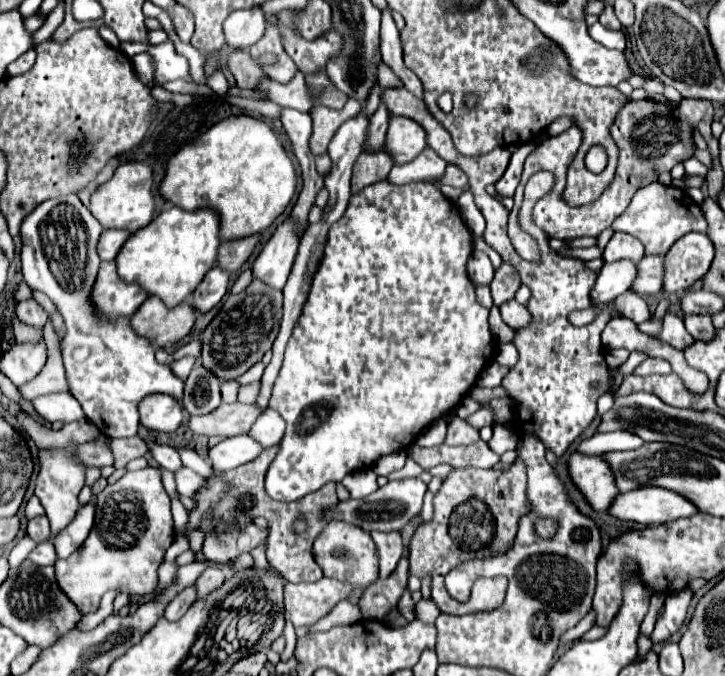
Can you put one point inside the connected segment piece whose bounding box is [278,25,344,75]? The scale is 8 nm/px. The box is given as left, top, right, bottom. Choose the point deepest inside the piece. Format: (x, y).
(310, 58)

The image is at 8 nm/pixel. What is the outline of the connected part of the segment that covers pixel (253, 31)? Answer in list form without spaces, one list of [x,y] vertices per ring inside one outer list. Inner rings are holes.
[[[260,7],[234,11],[224,21],[224,37],[226,45],[232,49],[248,49],[264,35],[266,19]]]

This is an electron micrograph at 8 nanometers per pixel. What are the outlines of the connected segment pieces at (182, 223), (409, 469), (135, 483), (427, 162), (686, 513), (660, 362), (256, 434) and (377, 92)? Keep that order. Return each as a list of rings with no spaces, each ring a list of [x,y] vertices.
[[[172,207],[158,213],[152,223],[128,237],[120,253],[116,255],[116,271],[126,283],[138,283],[150,295],[164,301],[166,307],[188,301],[206,271],[216,265],[218,255],[218,215],[212,209],[184,211]]]
[[[408,459],[406,465],[402,471],[398,473],[392,473],[390,479],[404,479],[404,477],[416,477],[422,473],[422,467],[418,467],[418,464],[414,462],[413,459]]]
[[[146,467],[142,471],[128,471],[96,495],[96,521],[86,543],[68,559],[56,561],[58,587],[82,615],[96,611],[102,595],[116,587],[130,595],[152,593],[158,579],[156,571],[172,541],[170,497],[162,485],[160,469]]]
[[[426,147],[418,155],[418,159],[404,163],[404,165],[394,165],[390,175],[388,175],[388,181],[398,183],[398,185],[422,181],[422,179],[428,179],[428,177],[442,175],[444,167],[446,167],[446,161],[432,147]]]
[[[640,487],[630,493],[620,493],[610,503],[608,513],[620,521],[636,521],[642,525],[662,525],[680,517],[690,517],[698,509],[682,495],[660,489]]]
[[[652,357],[652,359],[646,359],[644,363],[640,363],[636,369],[634,369],[634,375],[654,375],[654,373],[670,373],[670,363],[666,359],[658,359],[658,357]]]
[[[270,407],[256,419],[256,423],[250,429],[250,437],[254,441],[258,441],[264,449],[278,445],[282,435],[284,435],[286,423],[282,423],[282,417],[278,413],[274,413]]]
[[[377,81],[376,84],[373,86],[373,88],[370,91],[370,94],[367,97],[366,106],[363,110],[364,114],[371,118],[371,116],[374,114],[376,109],[378,108],[380,102],[381,102],[381,87],[379,85],[379,82]]]

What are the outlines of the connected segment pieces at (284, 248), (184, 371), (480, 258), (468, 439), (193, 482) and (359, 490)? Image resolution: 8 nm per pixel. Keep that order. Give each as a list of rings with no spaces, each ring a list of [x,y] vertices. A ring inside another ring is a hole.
[[[290,217],[282,225],[278,225],[276,233],[268,239],[268,243],[254,261],[254,277],[270,283],[270,287],[282,289],[286,285],[300,245],[298,231],[300,225]]]
[[[182,357],[178,361],[172,361],[170,363],[170,369],[174,371],[174,375],[178,375],[178,379],[186,379],[192,371],[192,365],[194,365],[194,357]]]
[[[474,251],[468,259],[468,275],[472,279],[474,285],[480,285],[480,283],[490,283],[492,277],[494,277],[494,267],[488,259],[486,253],[482,251]]]
[[[454,417],[448,425],[448,437],[446,445],[472,445],[480,439],[480,433],[476,427],[472,427],[468,421]]]
[[[184,467],[184,469],[180,469],[178,473],[176,473],[176,485],[178,485],[178,493],[180,495],[184,495],[184,497],[196,497],[194,493],[198,493],[200,489],[202,489],[202,485],[204,485],[206,481],[204,481],[204,477],[200,477],[198,473],[194,473],[192,469],[188,469],[188,467]]]
[[[362,469],[346,475],[346,479],[342,479],[342,485],[350,491],[352,499],[362,499],[378,489],[376,475],[372,469]]]

